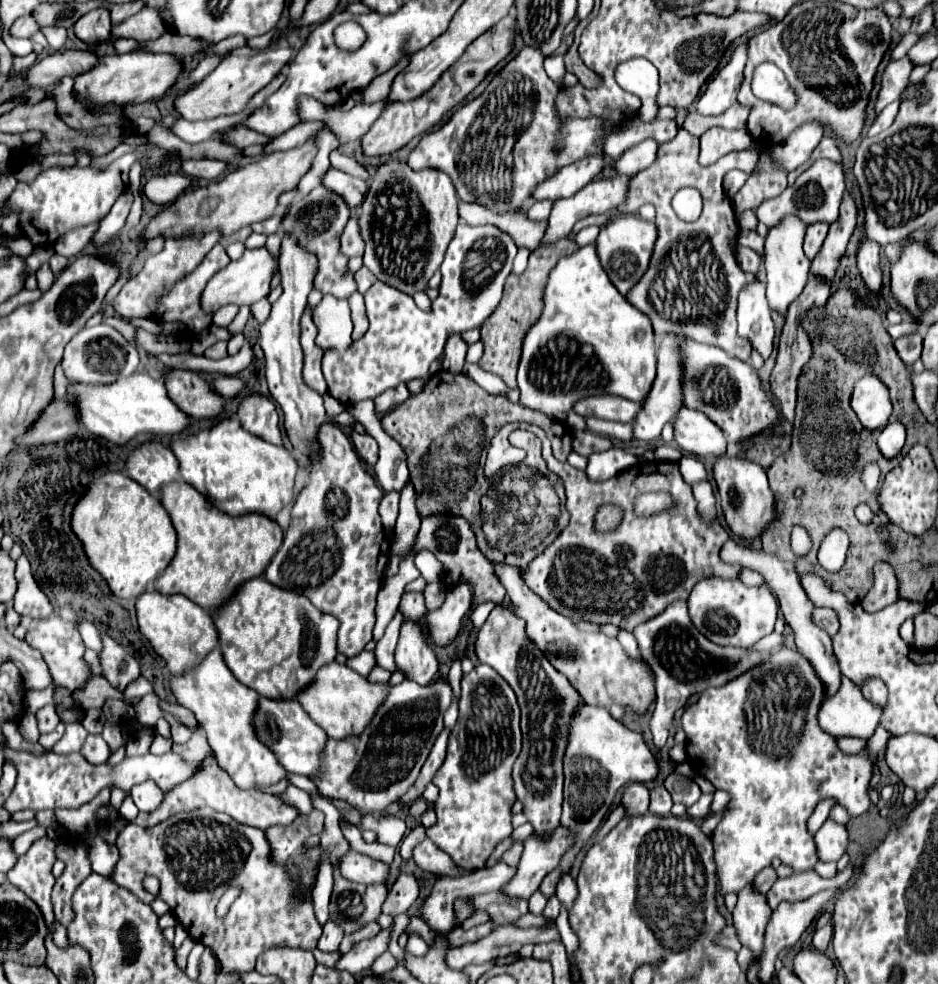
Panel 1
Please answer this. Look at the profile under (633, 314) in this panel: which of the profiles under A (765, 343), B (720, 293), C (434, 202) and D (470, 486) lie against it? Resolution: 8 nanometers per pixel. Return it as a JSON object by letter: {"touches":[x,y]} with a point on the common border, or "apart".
{"A":"apart","B":{"touches":[643,313]},"C":"apart","D":{"touches":[542,412]}}

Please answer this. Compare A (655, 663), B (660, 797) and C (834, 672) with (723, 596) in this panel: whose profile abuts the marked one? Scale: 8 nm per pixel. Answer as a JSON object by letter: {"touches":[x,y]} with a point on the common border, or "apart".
{"A":{"touches":[707,637]},"B":"apart","C":{"touches":[774,596]}}

